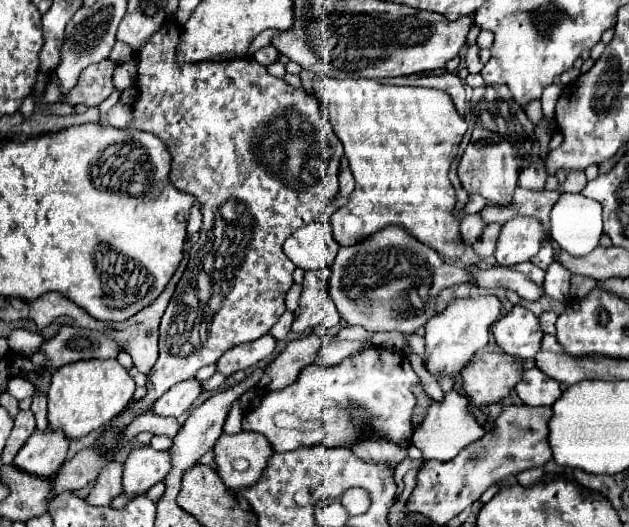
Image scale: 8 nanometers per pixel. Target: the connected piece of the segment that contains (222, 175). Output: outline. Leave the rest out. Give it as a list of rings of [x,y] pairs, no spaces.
[[[167,19],[165,25],[161,25],[161,29],[157,33],[153,33],[153,37],[147,41],[147,45],[143,45],[137,51],[137,97],[133,101],[133,119],[129,123],[129,127],[139,129],[139,131],[147,131],[157,135],[165,145],[167,151],[173,155],[173,165],[171,165],[171,183],[183,191],[193,195],[199,205],[201,205],[201,213],[203,213],[203,227],[201,227],[201,237],[199,241],[191,247],[189,251],[189,263],[187,269],[181,277],[181,281],[175,287],[175,293],[165,309],[165,315],[161,319],[161,327],[159,327],[159,359],[153,365],[153,369],[147,375],[147,393],[129,403],[129,407],[117,415],[111,425],[101,433],[101,437],[97,439],[97,449],[101,453],[111,453],[123,447],[121,443],[121,433],[125,429],[125,425],[129,425],[129,421],[133,421],[133,417],[137,417],[137,413],[147,413],[153,403],[167,391],[171,389],[175,383],[185,381],[185,379],[193,379],[197,369],[205,367],[205,365],[213,365],[227,349],[247,343],[247,341],[255,341],[263,335],[269,333],[269,329],[277,323],[277,319],[283,315],[285,311],[285,293],[289,291],[289,287],[293,285],[293,271],[295,265],[287,259],[287,255],[283,253],[283,243],[285,239],[295,233],[299,227],[317,221],[319,215],[325,211],[327,203],[337,195],[339,191],[339,161],[343,157],[343,145],[339,141],[339,137],[333,133],[333,127],[329,125],[329,117],[327,113],[321,109],[321,103],[317,101],[317,97],[305,93],[303,89],[295,89],[291,85],[287,85],[283,79],[273,77],[267,73],[267,69],[263,65],[259,65],[255,59],[233,59],[233,61],[201,61],[201,63],[185,63],[179,65],[175,61],[175,47],[179,41],[179,23],[175,19]]]

